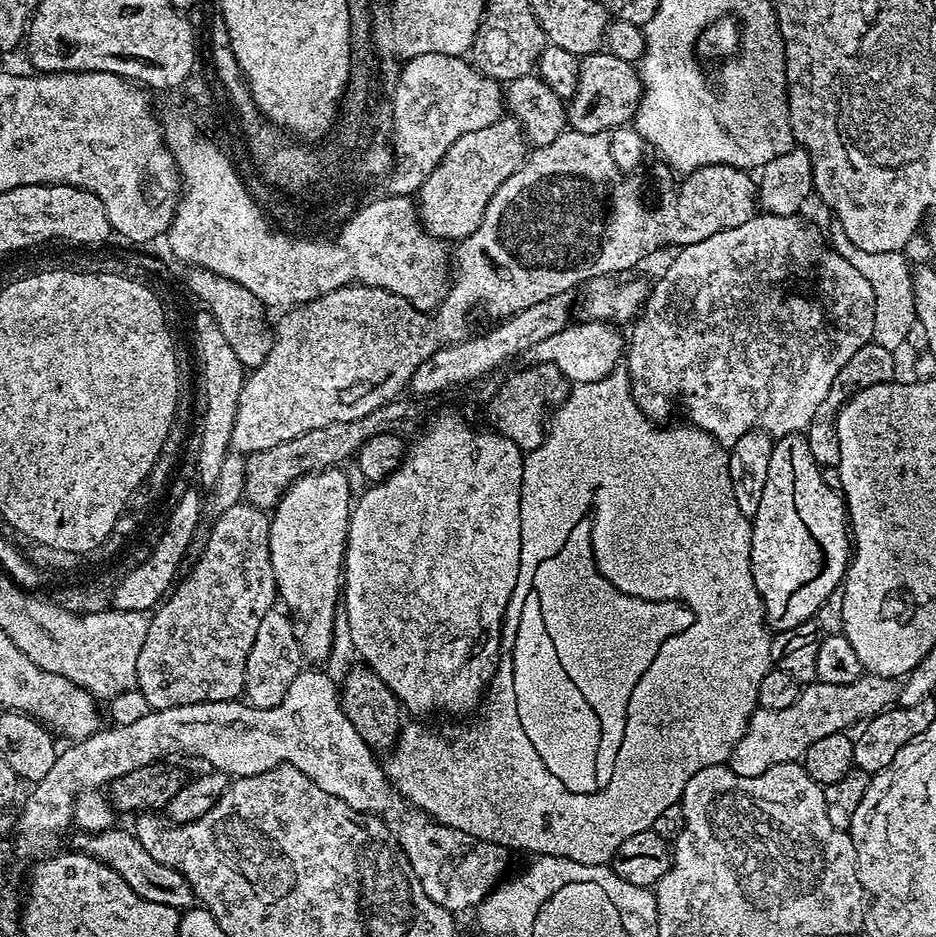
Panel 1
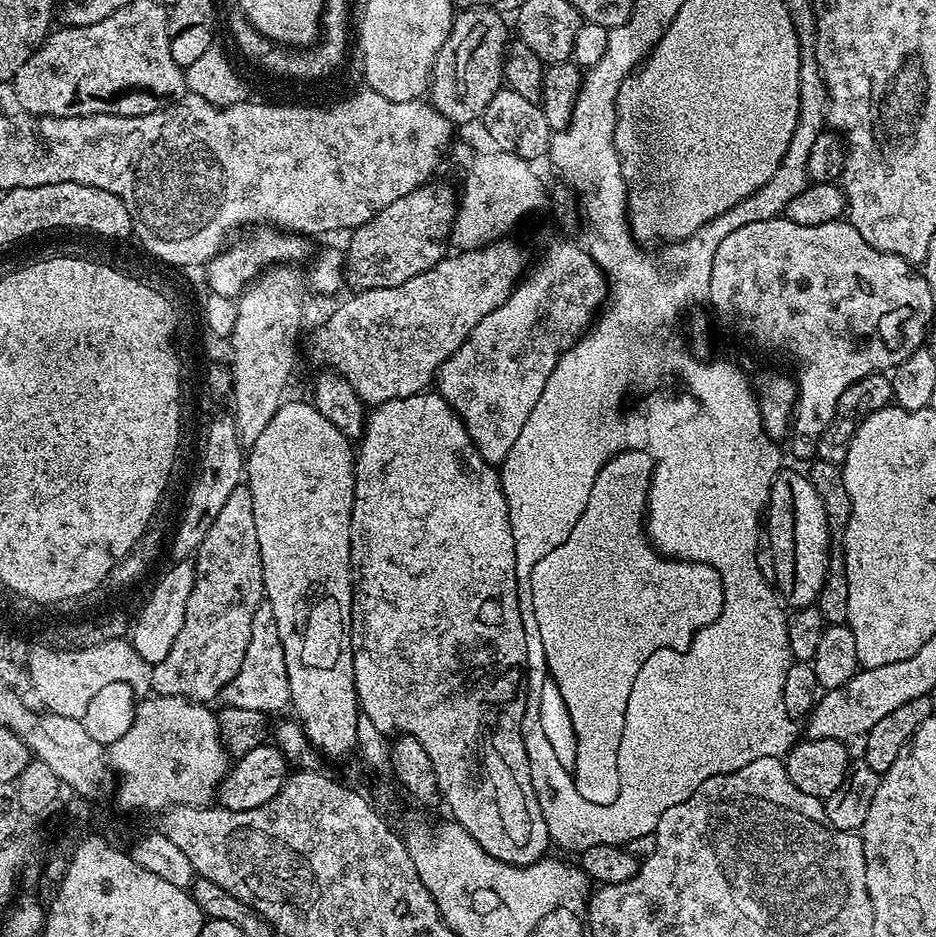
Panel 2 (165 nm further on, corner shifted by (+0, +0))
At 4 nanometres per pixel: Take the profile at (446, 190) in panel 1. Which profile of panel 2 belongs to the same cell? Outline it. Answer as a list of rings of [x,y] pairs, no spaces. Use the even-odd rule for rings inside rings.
[[[429,182],[410,194],[390,202],[386,210],[374,214],[362,226],[351,229],[348,252],[343,253],[344,279],[356,292],[402,286],[418,274],[430,270],[445,259],[444,247],[449,247],[452,223],[456,221],[458,196],[448,184]]]

